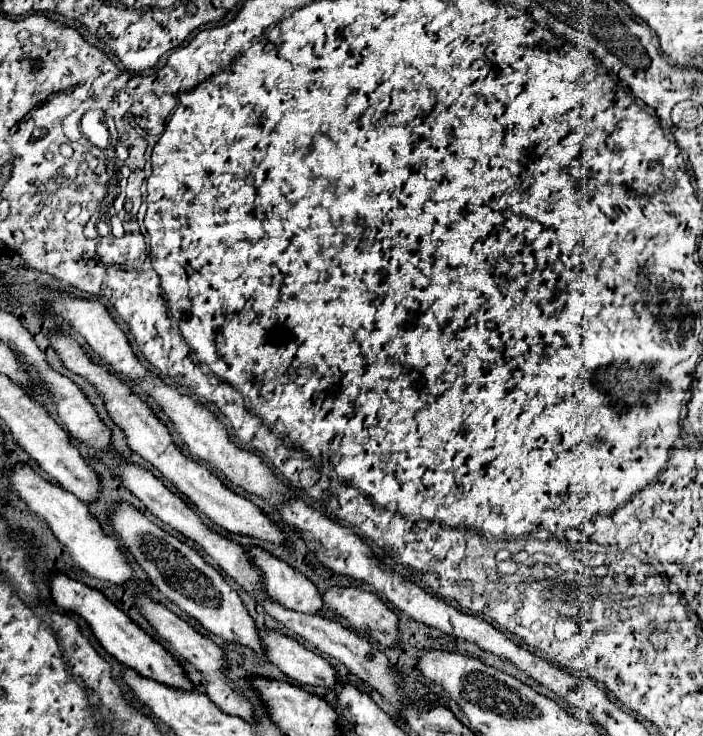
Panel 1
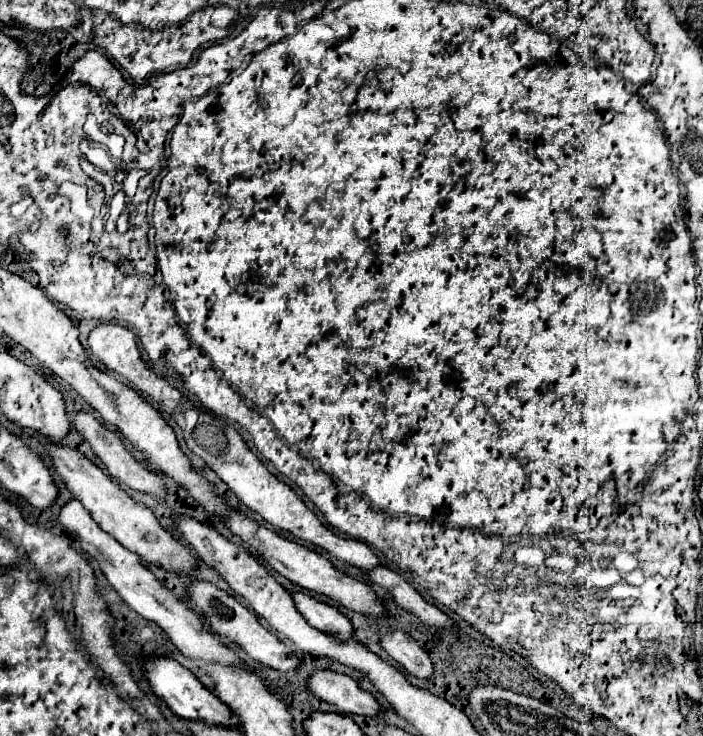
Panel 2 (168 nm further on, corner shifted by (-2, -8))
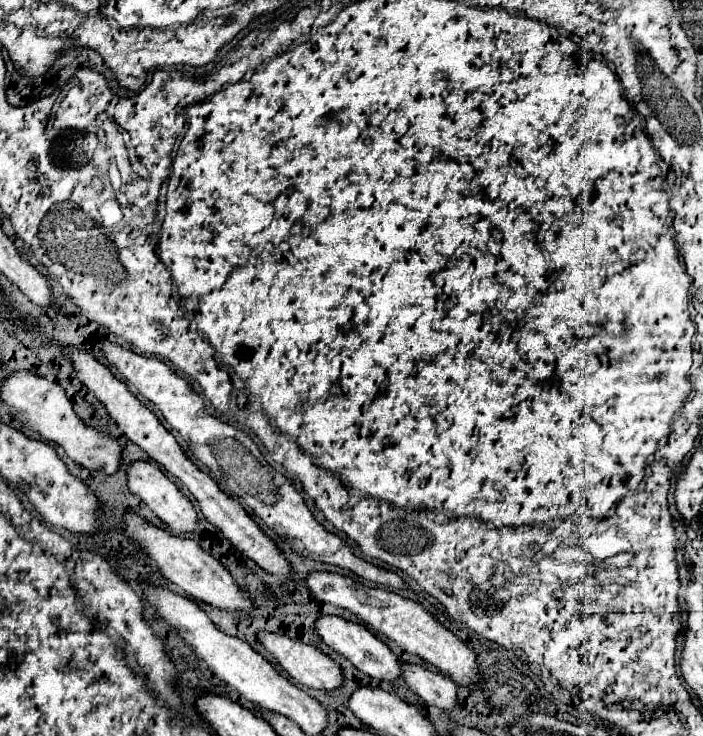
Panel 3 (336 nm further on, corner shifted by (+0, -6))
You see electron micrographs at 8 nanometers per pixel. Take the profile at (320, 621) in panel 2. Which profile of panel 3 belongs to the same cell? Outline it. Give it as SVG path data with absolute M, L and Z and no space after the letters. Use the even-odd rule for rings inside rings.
M320 616L318 622L316 622L316 628L318 628L318 634L322 636L322 640L330 648L334 648L342 656L346 656L360 672L368 674L370 678L394 682L402 676L398 656L380 638L376 638L370 630L366 630L364 626L360 626L356 622L350 622L350 620L344 620L344 618L338 618L338 616Z

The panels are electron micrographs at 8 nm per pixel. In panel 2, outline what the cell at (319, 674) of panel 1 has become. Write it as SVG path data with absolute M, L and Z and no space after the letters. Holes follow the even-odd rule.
M326 668L314 670L306 680L306 688L328 704L338 706L340 712L374 716L380 710L380 704L372 698L372 694L362 690L356 680Z

